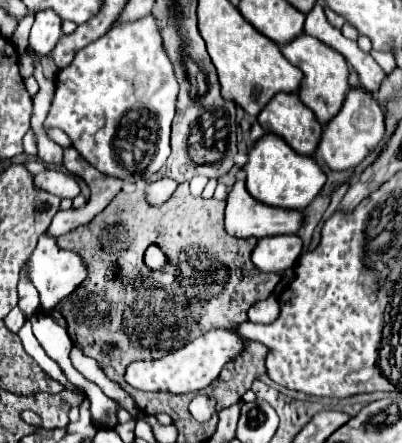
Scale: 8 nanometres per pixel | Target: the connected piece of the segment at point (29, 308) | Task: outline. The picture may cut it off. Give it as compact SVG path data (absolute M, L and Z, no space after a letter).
M22 266L20 270L20 282L18 282L18 308L30 318L34 314L34 310L38 308L40 300L38 300L38 290L34 288L34 284L26 278L26 266Z

